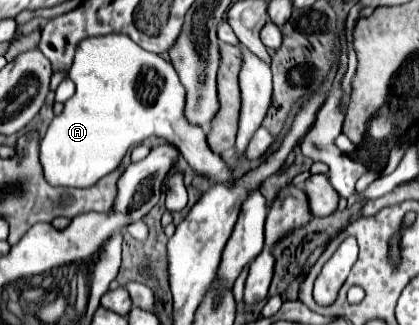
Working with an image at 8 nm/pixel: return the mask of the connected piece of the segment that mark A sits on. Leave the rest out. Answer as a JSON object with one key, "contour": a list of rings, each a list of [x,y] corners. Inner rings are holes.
{"contour":[[[121,34],[85,38],[75,50],[69,78],[75,82],[75,94],[65,102],[63,112],[53,118],[47,134],[41,140],[41,164],[45,170],[45,180],[51,186],[89,188],[97,184],[103,176],[111,174],[121,164],[131,146],[137,146],[151,136],[175,144],[197,174],[203,174],[227,186],[229,182],[233,182],[227,164],[221,160],[219,154],[209,150],[205,130],[201,126],[191,126],[191,122],[185,118],[185,88],[181,86],[173,64],[163,60],[159,54],[143,50],[129,36]]]}

